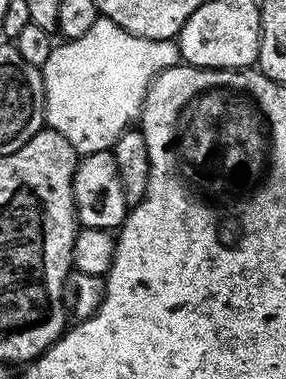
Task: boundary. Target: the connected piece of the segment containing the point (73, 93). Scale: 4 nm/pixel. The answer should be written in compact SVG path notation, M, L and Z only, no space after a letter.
M100 16L81 38L54 45L43 63L44 121L73 146L76 155L110 151L121 133L128 131L142 116L149 84L180 60L176 41L138 38L122 30L112 19Z

